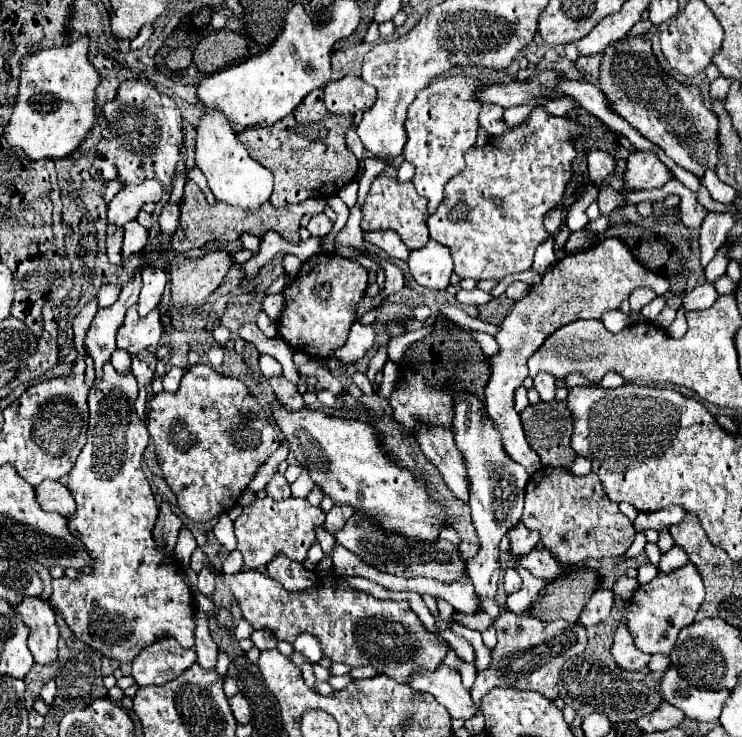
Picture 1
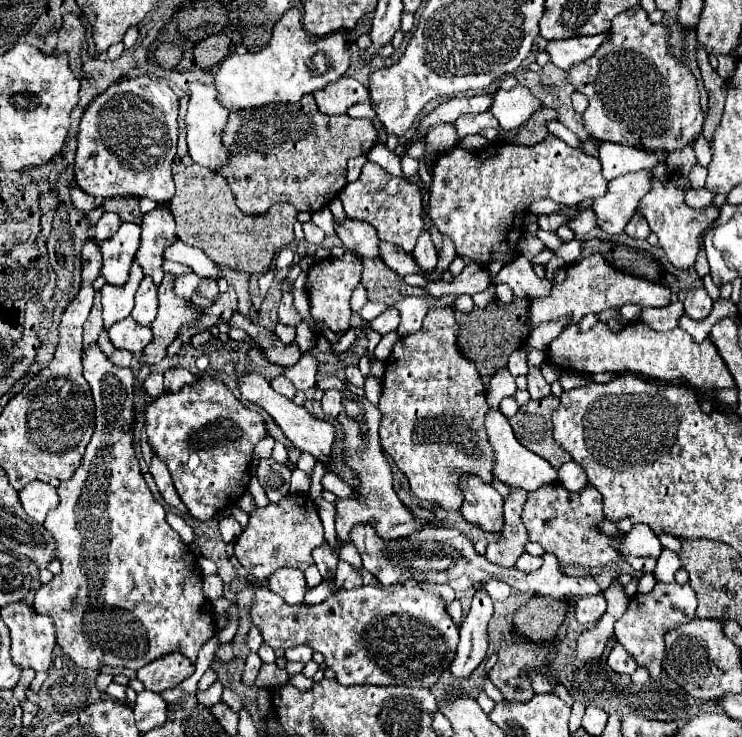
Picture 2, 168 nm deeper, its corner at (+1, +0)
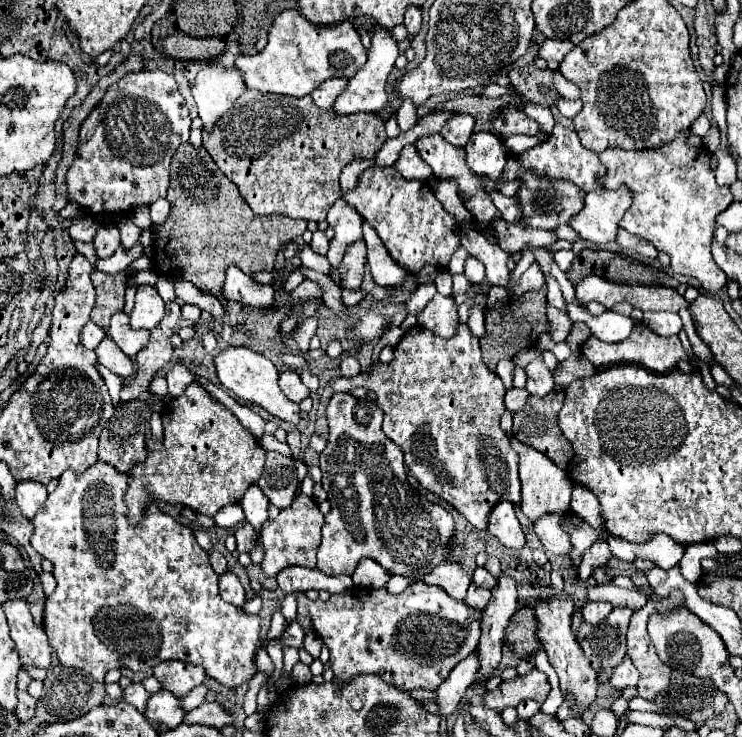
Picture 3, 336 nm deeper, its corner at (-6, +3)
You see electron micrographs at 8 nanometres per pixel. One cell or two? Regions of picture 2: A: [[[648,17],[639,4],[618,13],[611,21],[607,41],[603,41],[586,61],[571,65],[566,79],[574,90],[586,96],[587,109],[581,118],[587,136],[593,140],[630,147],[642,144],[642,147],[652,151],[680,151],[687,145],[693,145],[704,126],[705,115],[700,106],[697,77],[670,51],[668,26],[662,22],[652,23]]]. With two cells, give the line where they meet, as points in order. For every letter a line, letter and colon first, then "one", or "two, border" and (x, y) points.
A: one

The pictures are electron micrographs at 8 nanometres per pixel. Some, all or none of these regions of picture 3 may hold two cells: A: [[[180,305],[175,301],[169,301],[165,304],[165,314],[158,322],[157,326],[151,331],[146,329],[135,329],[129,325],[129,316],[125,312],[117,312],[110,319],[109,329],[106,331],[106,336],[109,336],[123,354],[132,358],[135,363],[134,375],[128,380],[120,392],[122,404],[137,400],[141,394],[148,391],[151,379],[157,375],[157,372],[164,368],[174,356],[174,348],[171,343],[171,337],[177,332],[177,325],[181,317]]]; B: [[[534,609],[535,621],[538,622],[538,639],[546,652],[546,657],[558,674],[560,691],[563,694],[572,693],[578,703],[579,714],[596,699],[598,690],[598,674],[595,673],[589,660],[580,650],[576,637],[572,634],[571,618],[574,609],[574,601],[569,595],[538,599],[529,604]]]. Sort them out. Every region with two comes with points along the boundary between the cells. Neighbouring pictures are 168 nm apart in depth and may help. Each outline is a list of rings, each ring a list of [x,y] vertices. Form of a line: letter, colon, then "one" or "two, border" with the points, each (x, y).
A: two, border (150, 331), (148, 341), (133, 359)
B: one

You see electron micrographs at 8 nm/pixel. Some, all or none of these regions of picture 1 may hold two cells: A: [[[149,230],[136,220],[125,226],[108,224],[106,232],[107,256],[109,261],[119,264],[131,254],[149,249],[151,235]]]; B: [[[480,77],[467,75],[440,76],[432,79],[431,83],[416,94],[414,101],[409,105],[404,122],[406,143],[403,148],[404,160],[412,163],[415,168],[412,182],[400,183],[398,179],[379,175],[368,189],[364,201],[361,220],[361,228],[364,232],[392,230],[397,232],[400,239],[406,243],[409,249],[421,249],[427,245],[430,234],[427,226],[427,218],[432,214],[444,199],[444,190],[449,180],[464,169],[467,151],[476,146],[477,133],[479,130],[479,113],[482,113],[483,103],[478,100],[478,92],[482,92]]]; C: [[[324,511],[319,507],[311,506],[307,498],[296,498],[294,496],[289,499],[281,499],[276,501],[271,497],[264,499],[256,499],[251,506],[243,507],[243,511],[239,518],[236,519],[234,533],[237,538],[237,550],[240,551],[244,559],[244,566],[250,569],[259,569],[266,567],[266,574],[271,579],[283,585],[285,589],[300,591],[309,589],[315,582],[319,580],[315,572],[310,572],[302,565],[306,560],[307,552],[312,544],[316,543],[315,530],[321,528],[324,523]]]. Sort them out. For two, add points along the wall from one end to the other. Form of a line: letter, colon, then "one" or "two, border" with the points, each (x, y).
A: two, border (124, 226), (121, 248), (123, 259)
B: two, border (412, 182), (414, 189), (427, 201), (426, 206), (429, 214)
C: two, border (301, 562), (290, 558), (286, 554), (278, 553), (266, 566)

